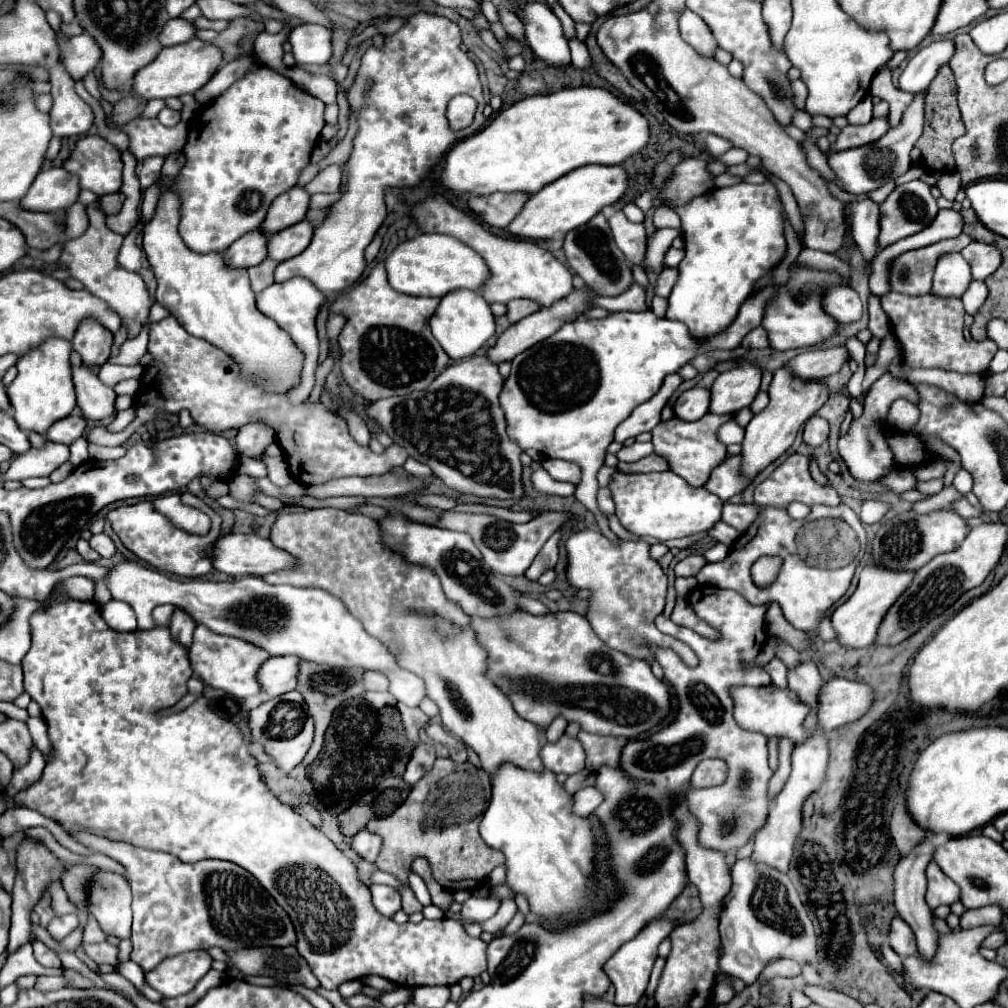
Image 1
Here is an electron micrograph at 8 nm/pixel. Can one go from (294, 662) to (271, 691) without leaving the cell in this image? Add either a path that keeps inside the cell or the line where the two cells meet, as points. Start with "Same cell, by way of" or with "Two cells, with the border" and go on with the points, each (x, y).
Same cell, by way of (281, 675)

